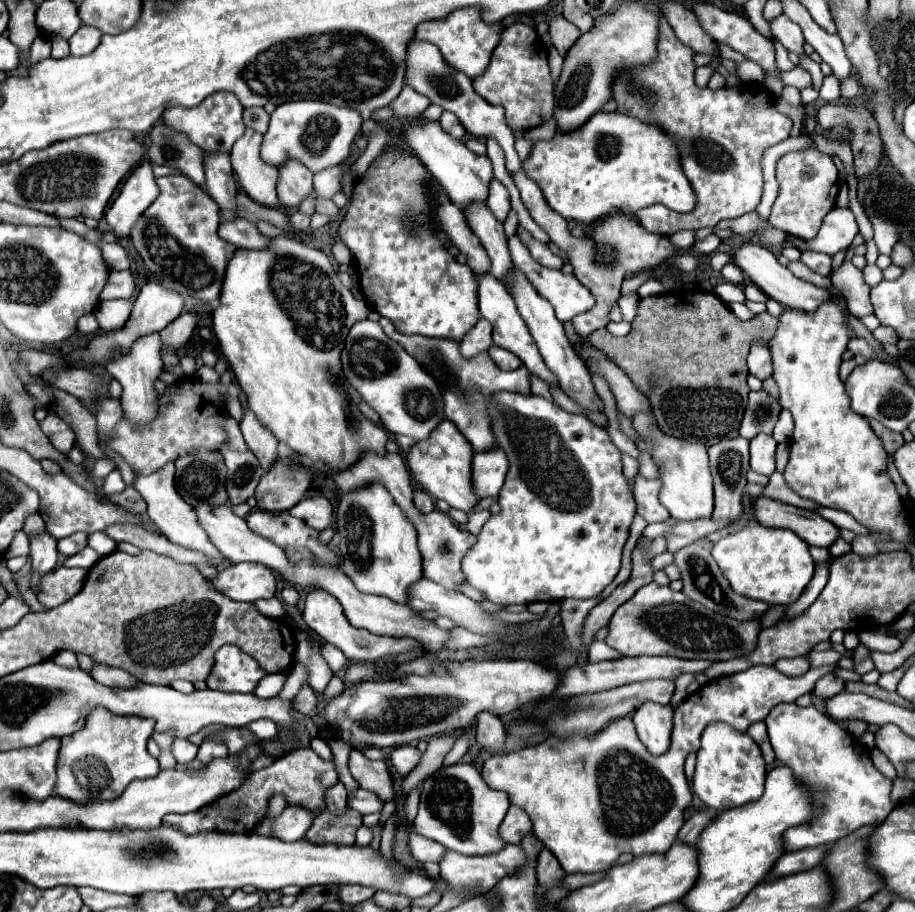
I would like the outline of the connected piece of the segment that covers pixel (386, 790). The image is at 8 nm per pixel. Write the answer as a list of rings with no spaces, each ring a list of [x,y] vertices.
[[[352,750],[350,752],[350,772],[354,776],[354,780],[360,784],[360,788],[364,790],[372,790],[374,794],[378,794],[378,798],[382,802],[388,802],[394,798],[394,784],[388,772],[388,766],[384,760],[368,760],[360,750]]]

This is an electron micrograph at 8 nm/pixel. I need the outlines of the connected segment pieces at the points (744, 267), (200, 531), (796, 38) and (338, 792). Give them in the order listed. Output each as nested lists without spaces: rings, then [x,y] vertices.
[[[758,244],[736,246],[734,262],[758,288],[762,288],[762,292],[766,292],[770,298],[780,302],[784,308],[792,308],[792,310],[800,310],[800,312],[816,312],[816,308],[822,302],[828,302],[834,296],[832,290],[824,290],[824,288],[818,288],[806,280],[796,278],[792,272],[788,272],[786,266],[782,266],[776,260],[776,254],[764,246],[758,246]]]
[[[166,464],[160,472],[154,472],[154,474],[148,474],[148,476],[136,476],[136,484],[134,488],[144,496],[146,504],[148,504],[148,516],[150,520],[162,530],[162,534],[182,546],[182,548],[188,548],[188,550],[196,550],[196,552],[202,552],[212,566],[220,568],[224,566],[228,560],[214,548],[214,544],[208,540],[208,534],[204,532],[204,528],[200,528],[200,522],[198,522],[198,516],[196,516],[196,510],[186,504],[176,488],[174,488],[174,464]]]
[[[780,14],[778,18],[774,18],[770,22],[770,26],[772,26],[774,38],[778,38],[788,52],[794,52],[798,56],[804,54],[804,36],[802,36],[802,30],[798,24],[794,24],[784,14]]]
[[[342,782],[328,788],[326,792],[326,806],[334,816],[342,816],[346,812],[346,788]]]

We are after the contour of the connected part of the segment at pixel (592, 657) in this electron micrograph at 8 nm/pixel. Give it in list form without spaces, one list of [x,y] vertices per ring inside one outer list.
[[[593,641],[588,650],[588,659],[590,663],[596,663],[603,660],[614,660],[618,658],[621,658],[619,653],[610,648],[605,641]]]

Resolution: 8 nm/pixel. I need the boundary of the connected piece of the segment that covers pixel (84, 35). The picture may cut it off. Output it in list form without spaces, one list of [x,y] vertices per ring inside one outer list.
[[[80,26],[78,32],[68,40],[70,42],[70,54],[72,56],[90,54],[100,44],[100,38],[102,38],[100,30],[92,28],[92,26]]]

